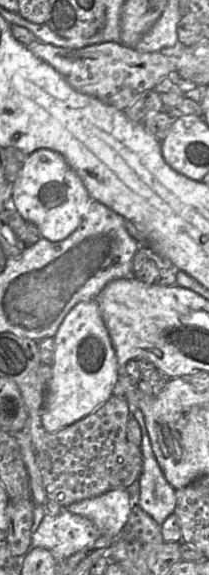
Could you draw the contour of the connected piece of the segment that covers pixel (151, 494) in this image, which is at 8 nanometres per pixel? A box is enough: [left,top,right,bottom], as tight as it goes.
[132,407,176,526]

